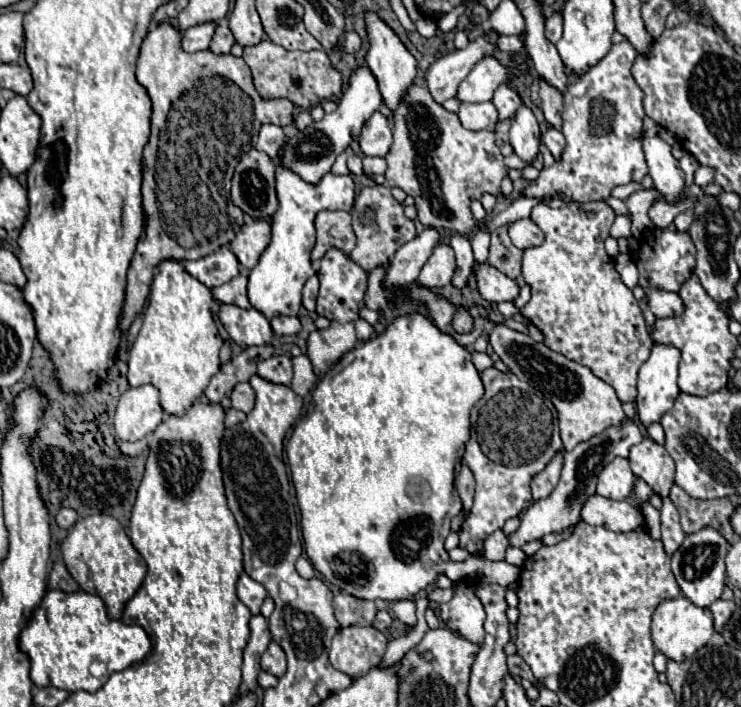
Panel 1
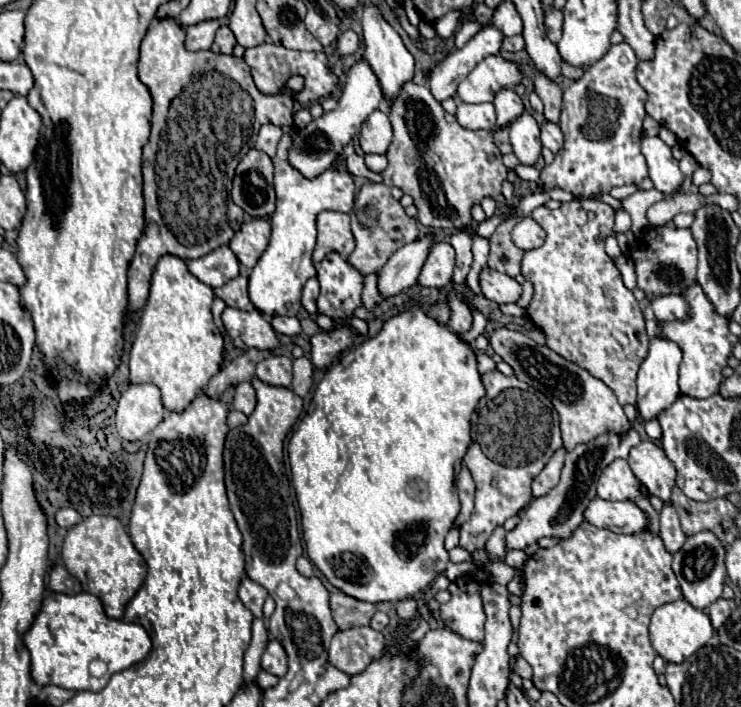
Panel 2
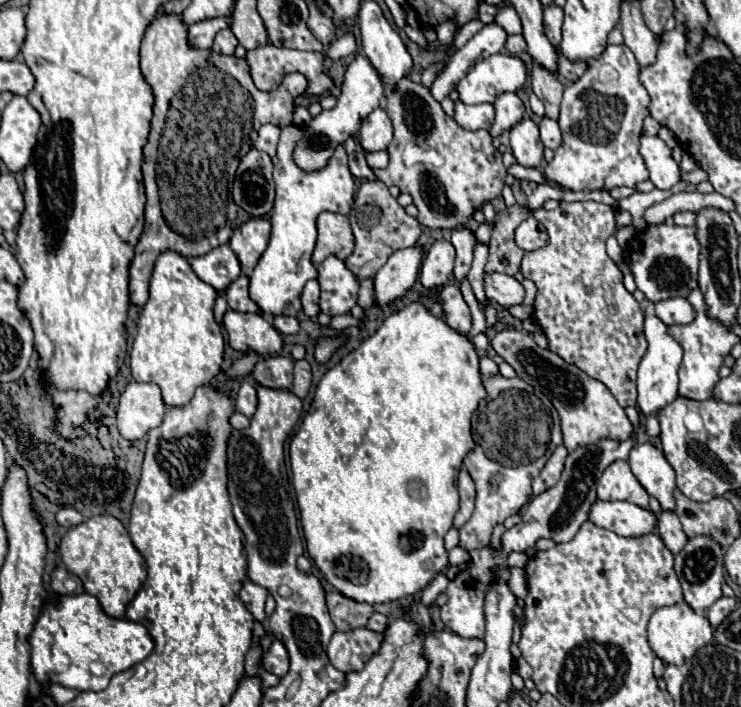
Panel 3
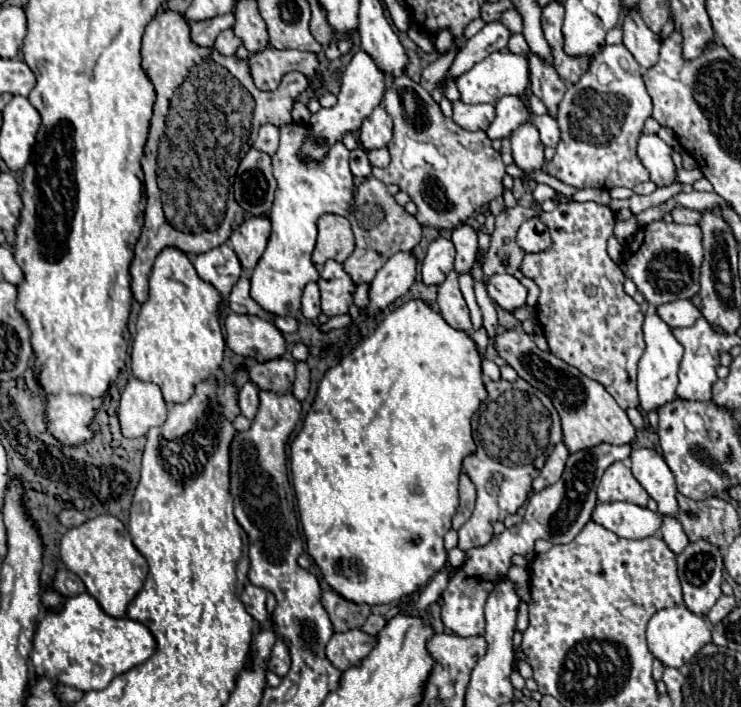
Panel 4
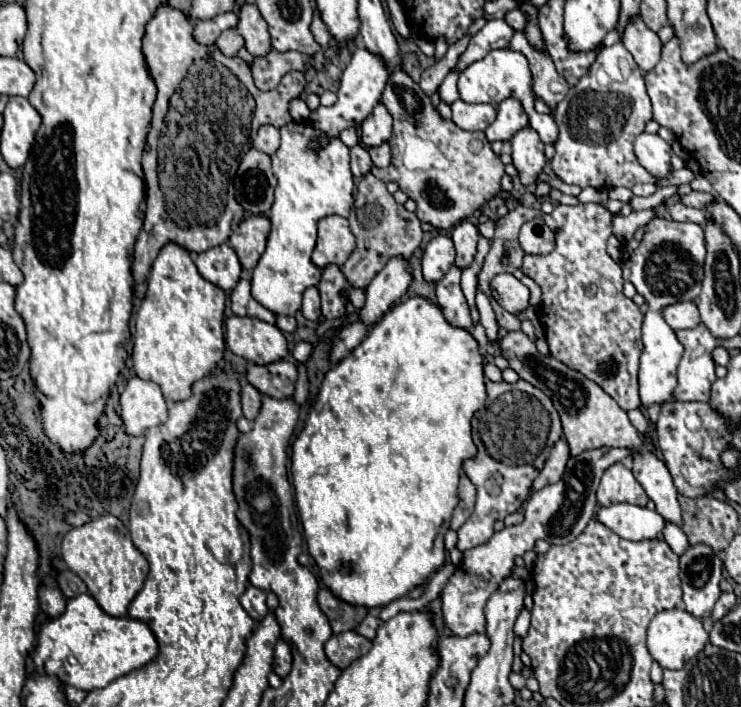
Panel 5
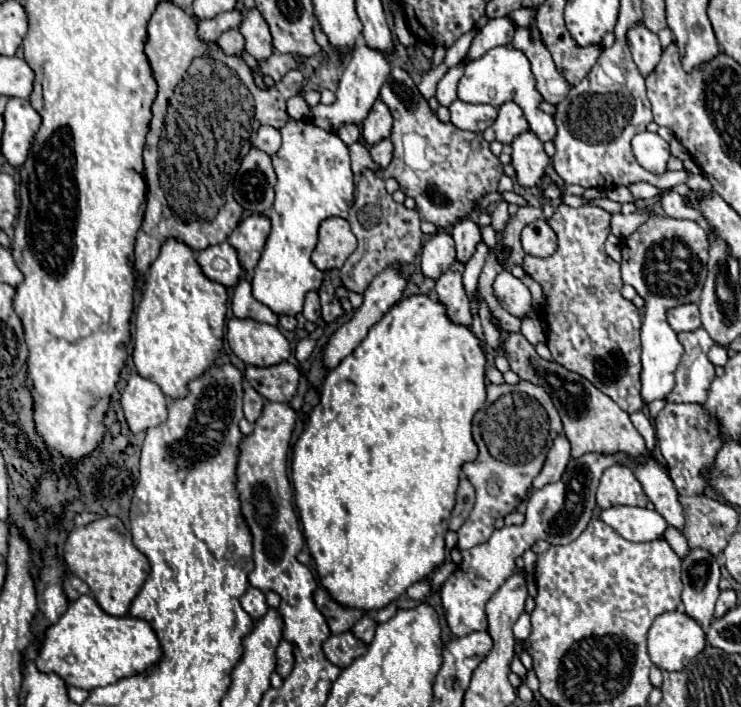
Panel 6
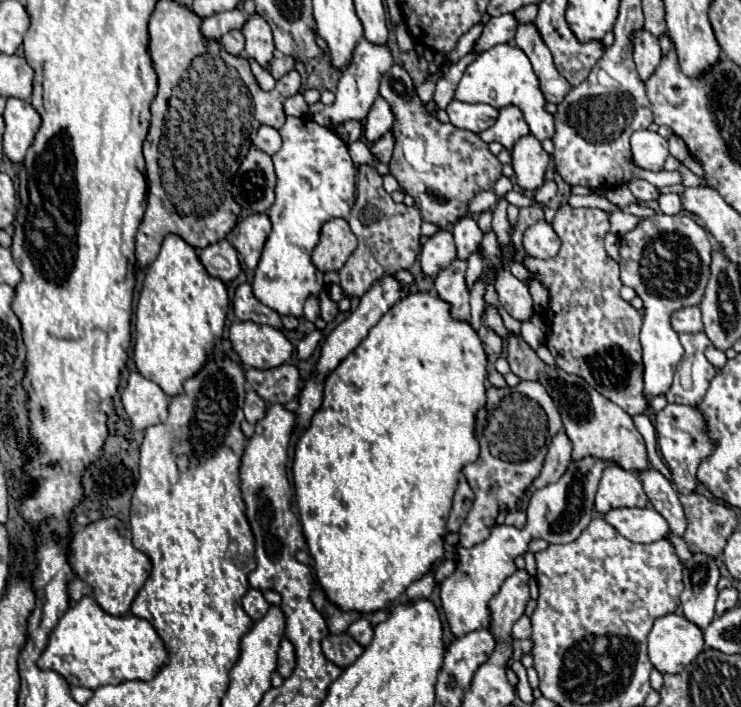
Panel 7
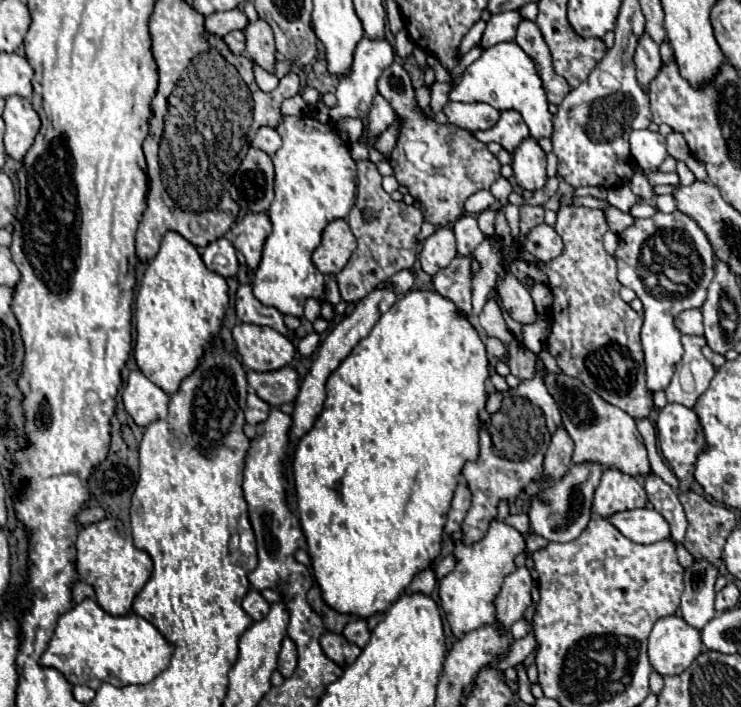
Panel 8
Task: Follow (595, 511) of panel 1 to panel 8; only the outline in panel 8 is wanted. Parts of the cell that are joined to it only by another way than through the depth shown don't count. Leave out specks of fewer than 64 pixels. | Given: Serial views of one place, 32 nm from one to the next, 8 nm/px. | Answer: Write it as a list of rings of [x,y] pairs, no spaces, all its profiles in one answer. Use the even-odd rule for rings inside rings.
[[[636,508],[614,512],[606,518],[614,528],[618,528],[628,540],[638,544],[652,544],[664,538],[670,538],[670,526],[656,510]]]

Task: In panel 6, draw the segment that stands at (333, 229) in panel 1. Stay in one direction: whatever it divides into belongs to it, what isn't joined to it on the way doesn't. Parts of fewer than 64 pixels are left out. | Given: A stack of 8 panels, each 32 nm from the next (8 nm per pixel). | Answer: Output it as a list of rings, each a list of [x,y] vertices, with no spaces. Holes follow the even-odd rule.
[[[332,216],[320,222],[318,244],[312,252],[312,262],[320,270],[340,268],[346,258],[356,250],[356,236],[350,230],[348,220]]]

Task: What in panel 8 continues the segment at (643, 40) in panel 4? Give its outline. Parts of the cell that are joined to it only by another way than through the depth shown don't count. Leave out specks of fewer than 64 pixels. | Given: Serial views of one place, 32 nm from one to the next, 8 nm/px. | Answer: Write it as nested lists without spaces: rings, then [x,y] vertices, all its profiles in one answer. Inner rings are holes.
[[[646,32],[638,38],[634,62],[636,62],[638,82],[640,82],[644,88],[648,88],[648,82],[656,76],[656,72],[658,72],[660,66],[662,66],[662,62],[660,62],[660,46],[658,46],[658,44],[652,40],[652,36],[648,36]]]

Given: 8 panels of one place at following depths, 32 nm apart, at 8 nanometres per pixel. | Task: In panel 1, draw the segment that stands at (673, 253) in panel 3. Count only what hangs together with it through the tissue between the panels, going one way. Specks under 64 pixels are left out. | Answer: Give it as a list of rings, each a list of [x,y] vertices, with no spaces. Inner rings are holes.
[[[656,228],[652,230],[652,254],[654,256],[638,256],[636,264],[640,270],[640,286],[644,290],[658,286],[670,292],[678,292],[682,282],[690,276],[690,272],[696,268],[696,248],[692,238],[686,232],[678,232],[674,228]]]

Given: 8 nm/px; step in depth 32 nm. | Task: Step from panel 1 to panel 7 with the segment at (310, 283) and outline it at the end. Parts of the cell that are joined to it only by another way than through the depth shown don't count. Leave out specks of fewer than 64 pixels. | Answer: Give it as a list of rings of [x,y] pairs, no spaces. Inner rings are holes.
[[[308,296],[306,304],[304,304],[304,318],[310,322],[316,322],[320,316],[320,302],[316,296]]]

